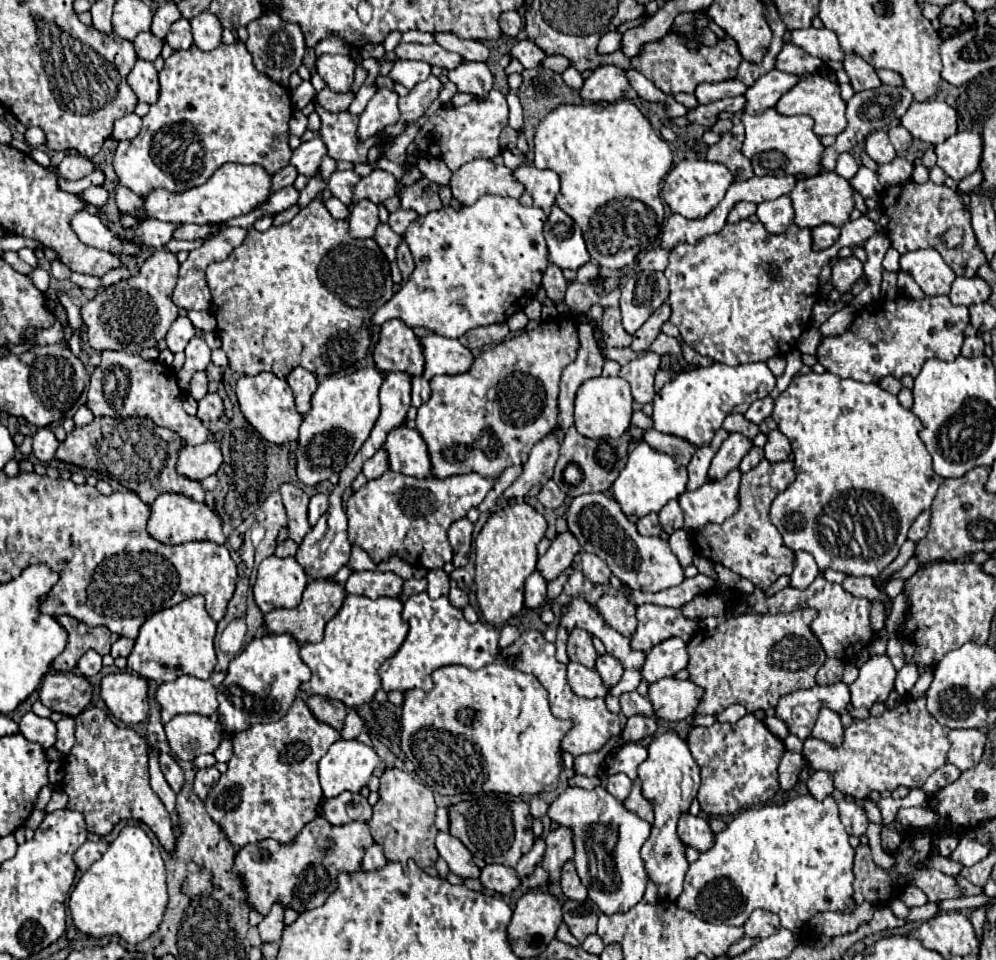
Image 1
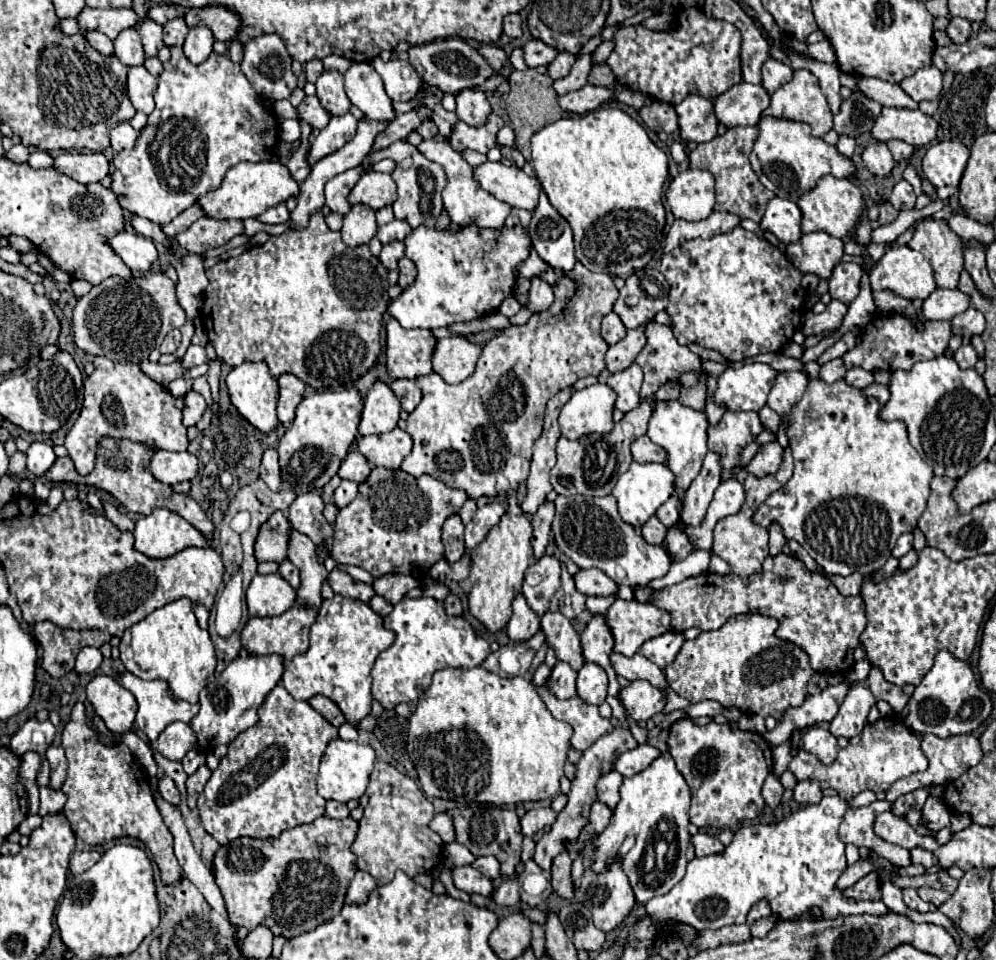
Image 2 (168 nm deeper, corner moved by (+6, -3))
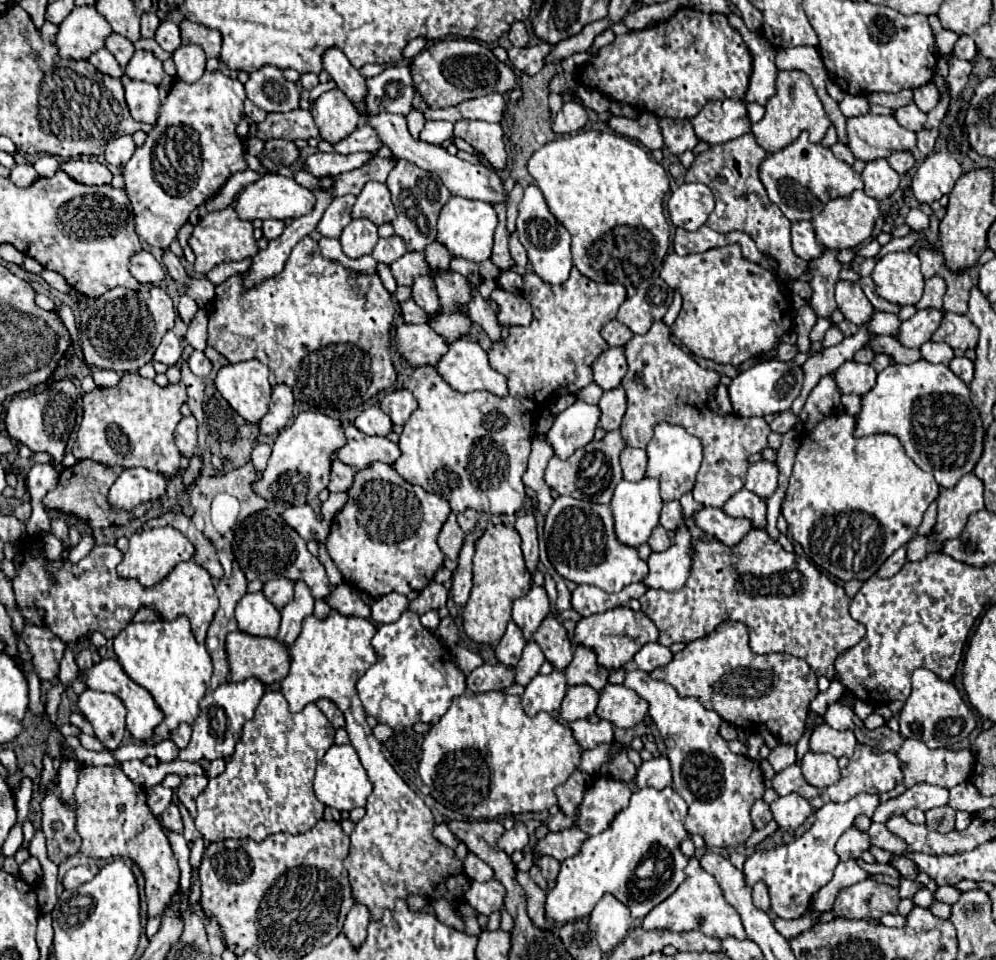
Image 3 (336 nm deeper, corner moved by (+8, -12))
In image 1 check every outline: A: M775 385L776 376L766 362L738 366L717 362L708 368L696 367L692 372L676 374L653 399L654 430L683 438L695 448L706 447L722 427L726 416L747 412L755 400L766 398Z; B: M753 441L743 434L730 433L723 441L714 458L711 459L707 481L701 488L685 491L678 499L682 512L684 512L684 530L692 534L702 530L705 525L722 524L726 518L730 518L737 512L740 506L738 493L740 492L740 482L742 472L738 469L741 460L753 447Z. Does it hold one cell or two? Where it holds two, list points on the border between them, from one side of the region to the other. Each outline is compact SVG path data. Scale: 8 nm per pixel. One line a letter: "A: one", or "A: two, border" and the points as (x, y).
A: one
B: two, border (737, 469), (733, 468), (720, 479), (707, 481)

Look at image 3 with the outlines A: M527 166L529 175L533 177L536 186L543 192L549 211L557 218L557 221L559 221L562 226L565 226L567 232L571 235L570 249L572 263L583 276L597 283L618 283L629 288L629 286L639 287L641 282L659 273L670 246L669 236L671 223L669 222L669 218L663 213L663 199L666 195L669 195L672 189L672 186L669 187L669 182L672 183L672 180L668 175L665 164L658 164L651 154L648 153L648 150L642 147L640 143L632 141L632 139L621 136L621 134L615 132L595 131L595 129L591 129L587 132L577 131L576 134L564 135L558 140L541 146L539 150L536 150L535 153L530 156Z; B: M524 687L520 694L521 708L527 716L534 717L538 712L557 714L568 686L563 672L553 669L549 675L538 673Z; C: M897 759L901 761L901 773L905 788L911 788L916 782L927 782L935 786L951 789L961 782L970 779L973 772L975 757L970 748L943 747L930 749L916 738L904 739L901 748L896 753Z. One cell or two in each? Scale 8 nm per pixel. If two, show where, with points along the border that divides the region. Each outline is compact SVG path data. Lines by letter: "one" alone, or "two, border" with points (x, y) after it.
A: one
B: one
C: one

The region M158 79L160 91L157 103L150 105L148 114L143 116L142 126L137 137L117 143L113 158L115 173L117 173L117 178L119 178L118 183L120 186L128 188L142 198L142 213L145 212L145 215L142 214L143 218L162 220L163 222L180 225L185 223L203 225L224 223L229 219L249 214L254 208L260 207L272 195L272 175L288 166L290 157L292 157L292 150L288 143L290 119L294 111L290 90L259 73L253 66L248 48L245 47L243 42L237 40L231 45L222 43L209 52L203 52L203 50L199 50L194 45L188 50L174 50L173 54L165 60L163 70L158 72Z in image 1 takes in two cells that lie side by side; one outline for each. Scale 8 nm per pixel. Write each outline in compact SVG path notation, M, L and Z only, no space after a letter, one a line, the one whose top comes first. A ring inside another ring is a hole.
M243 42L222 43L209 52L194 45L188 50L174 50L165 60L163 70L158 72L158 79L158 101L143 116L139 134L132 140L117 143L113 162L120 186L144 200L157 189L180 193L202 186L223 164L260 164L272 175L290 164L289 127L294 111L290 90L256 70Z
M223 164L213 176L196 188L186 192L172 193L157 189L149 193L143 200L145 219L162 220L163 222L193 224L224 223L244 214L249 214L254 208L260 207L272 195L272 174L260 164Z

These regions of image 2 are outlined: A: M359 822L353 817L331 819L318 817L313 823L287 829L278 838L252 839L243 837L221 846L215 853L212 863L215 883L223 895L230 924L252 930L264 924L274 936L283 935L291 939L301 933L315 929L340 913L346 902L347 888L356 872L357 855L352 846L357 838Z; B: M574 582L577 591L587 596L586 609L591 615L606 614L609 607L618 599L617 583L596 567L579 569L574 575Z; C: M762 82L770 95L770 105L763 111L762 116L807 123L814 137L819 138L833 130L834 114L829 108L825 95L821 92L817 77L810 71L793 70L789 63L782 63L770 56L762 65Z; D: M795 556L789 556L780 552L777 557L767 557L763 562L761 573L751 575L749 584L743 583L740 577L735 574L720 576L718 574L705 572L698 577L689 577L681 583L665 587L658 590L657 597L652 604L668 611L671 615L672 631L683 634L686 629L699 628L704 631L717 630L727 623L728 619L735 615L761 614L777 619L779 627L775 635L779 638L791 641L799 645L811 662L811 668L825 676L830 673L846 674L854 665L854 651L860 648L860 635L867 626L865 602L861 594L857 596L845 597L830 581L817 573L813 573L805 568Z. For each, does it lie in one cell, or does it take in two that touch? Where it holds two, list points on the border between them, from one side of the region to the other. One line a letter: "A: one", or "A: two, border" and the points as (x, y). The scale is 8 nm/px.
A: one
B: two, border (615, 596), (608, 594), (587, 597)
C: two, border (794, 70), (792, 77), (770, 96)
D: one

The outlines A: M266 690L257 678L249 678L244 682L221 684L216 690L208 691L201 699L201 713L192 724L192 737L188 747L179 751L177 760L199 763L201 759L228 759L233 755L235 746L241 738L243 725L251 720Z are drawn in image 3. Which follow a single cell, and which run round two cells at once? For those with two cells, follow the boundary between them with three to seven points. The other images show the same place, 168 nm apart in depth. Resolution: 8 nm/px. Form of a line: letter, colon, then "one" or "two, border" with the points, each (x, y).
A: one

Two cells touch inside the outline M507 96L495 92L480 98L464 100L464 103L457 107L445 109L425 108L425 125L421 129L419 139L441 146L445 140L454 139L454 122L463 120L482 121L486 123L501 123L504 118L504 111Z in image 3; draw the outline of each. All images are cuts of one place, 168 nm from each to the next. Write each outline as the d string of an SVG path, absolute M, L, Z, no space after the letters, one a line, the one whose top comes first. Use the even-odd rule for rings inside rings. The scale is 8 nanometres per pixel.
M495 92L480 98L464 100L464 103L457 107L436 110L425 108L423 112L426 120L445 120L452 123L463 120L501 123L506 102L507 96Z
M426 120L419 134L419 139L437 146L441 146L445 140L453 141L454 123L445 120Z

